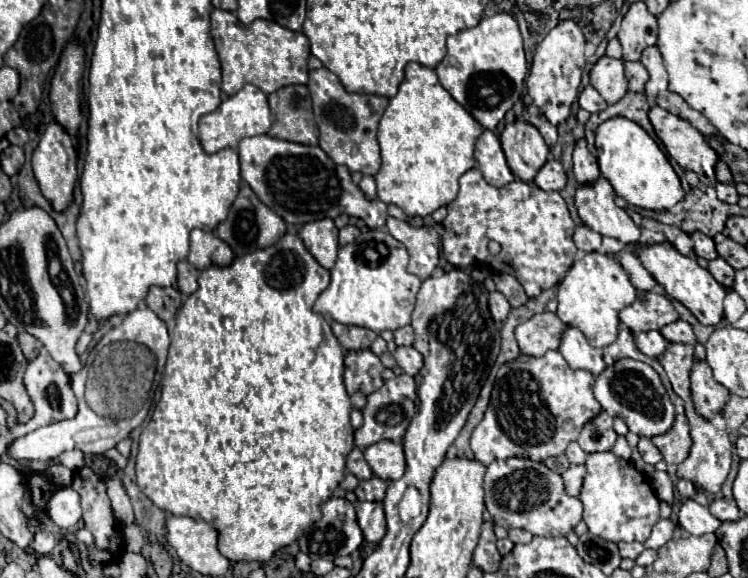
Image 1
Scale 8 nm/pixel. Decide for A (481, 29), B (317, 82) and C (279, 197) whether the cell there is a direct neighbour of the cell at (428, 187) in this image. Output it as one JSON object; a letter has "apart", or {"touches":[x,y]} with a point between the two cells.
{"A":{"touches":[456,100]},"B":{"touches":[377,138]},"C":{"touches":[382,200]}}

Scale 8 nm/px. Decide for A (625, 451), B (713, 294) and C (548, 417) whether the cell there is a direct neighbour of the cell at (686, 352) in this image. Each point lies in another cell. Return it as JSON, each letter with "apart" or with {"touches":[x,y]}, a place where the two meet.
{"A":"apart","B":"apart","C":"apart"}

